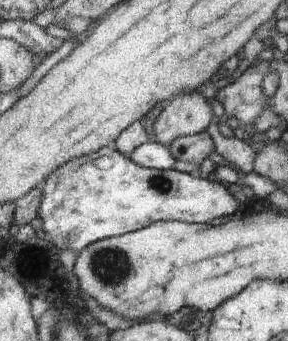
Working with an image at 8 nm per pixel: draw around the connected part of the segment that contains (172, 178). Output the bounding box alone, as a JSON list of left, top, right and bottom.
[38,147,241,252]

